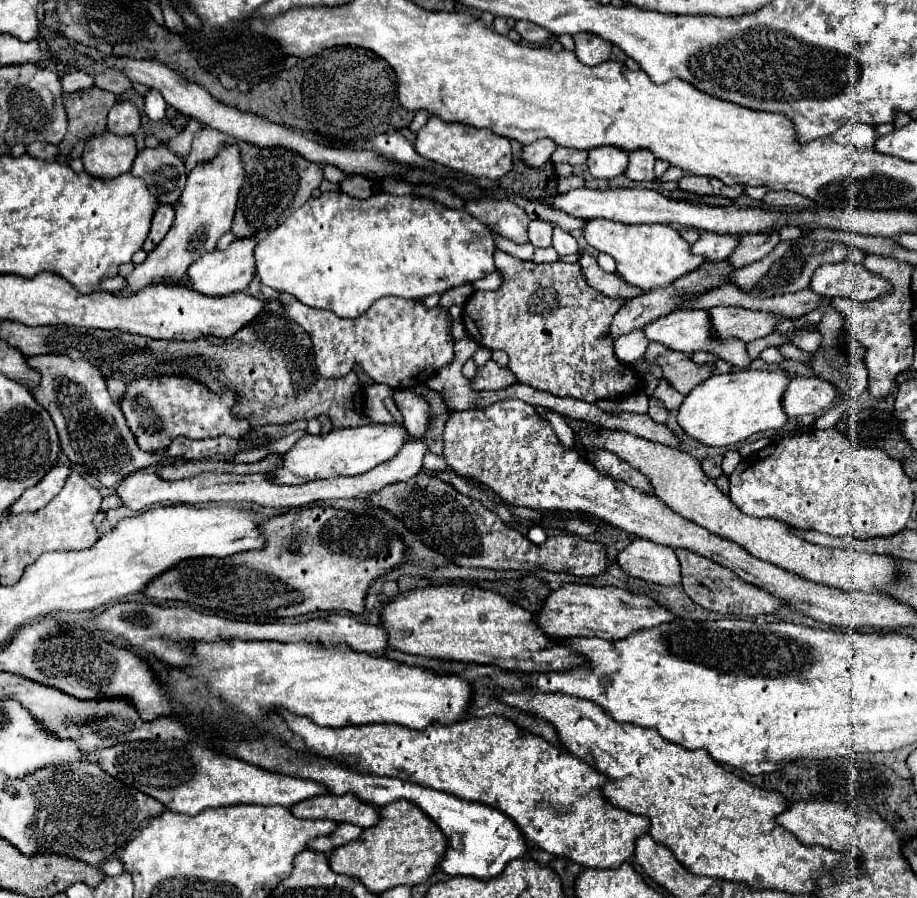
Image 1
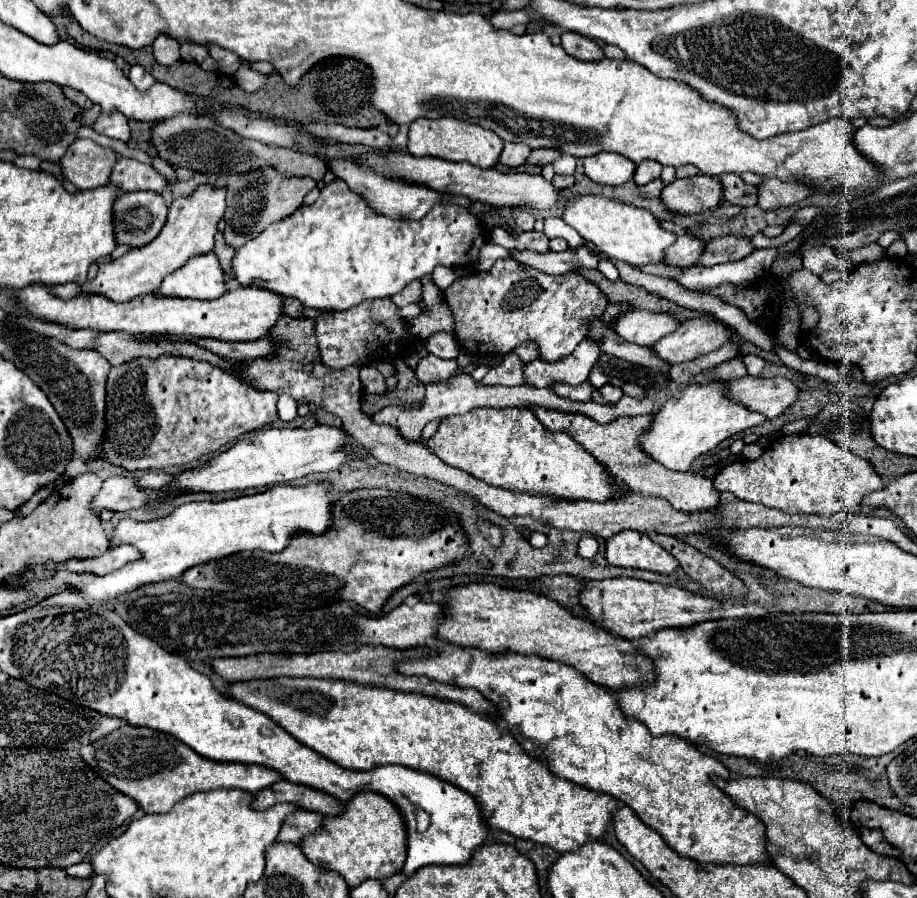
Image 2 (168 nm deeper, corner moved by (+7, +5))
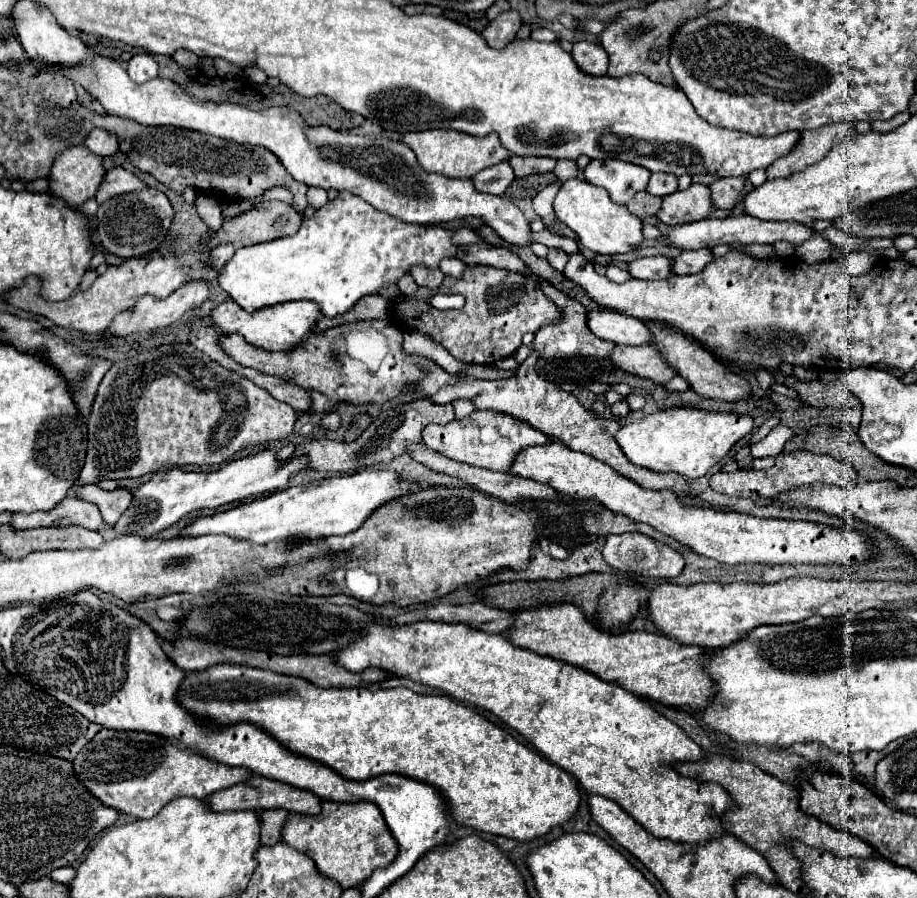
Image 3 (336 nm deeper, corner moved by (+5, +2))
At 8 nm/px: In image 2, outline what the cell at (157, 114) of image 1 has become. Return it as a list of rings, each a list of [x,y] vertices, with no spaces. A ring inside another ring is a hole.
[[[134,64],[134,66],[130,68],[128,78],[130,78],[132,84],[134,84],[136,88],[140,88],[142,92],[144,92],[144,88],[150,88],[150,86],[154,84],[154,78],[152,78],[140,64]]]

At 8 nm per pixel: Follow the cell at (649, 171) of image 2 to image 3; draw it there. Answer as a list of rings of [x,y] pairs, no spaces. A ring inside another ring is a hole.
[[[652,173],[650,175],[650,183],[646,187],[646,191],[650,195],[658,195],[658,197],[666,197],[670,193],[676,191],[676,177],[674,175],[662,175],[662,173]]]

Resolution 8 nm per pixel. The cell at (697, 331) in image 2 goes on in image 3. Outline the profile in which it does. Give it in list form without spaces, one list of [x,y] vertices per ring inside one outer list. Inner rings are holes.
[[[616,345],[612,353],[612,363],[620,369],[652,379],[654,383],[668,383],[674,377],[674,367],[666,367],[662,355],[658,355],[658,347],[648,345]]]

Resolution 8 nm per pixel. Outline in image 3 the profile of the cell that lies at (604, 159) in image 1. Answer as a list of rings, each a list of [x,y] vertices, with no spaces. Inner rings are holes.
[[[594,159],[586,165],[584,177],[588,183],[604,187],[614,203],[626,205],[634,193],[646,189],[650,171],[618,159]]]

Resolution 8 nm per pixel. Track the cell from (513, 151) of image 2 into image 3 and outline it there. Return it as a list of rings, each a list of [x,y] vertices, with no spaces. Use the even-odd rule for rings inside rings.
[[[504,159],[504,163],[496,163],[494,167],[480,171],[472,181],[476,181],[474,185],[478,191],[502,195],[506,187],[512,183],[512,179],[514,179],[514,169],[510,167],[510,161]]]

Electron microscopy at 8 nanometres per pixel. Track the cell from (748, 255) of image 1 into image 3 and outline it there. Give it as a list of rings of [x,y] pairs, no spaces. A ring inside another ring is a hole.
[[[698,249],[698,251],[684,251],[682,255],[674,257],[672,273],[676,275],[694,275],[700,273],[710,261],[714,261],[712,249]]]

